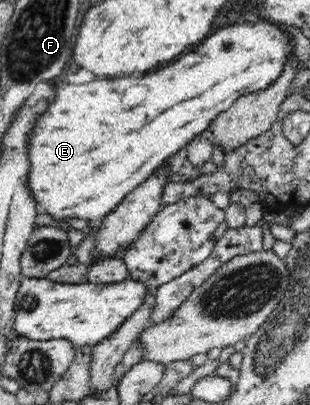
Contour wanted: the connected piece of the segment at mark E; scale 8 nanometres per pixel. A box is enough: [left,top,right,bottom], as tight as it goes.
[26,19,294,223]

